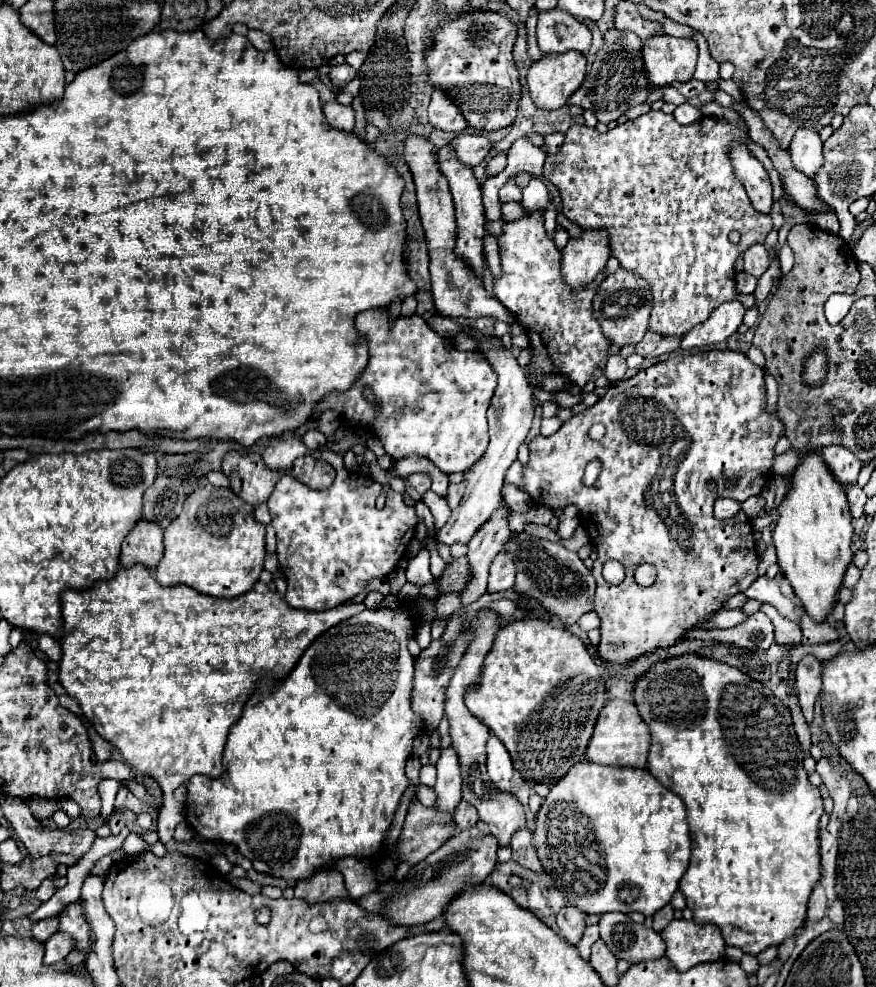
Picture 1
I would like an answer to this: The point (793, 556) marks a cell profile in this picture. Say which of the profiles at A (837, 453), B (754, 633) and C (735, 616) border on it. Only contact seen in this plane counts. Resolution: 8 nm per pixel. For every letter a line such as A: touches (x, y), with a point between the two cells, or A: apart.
A: touches (829, 470)
B: apart
C: apart

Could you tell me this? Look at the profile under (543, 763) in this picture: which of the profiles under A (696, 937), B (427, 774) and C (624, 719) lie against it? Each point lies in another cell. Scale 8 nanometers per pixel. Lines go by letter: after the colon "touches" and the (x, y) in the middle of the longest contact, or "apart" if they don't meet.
A: apart
B: apart
C: touches (593, 730)

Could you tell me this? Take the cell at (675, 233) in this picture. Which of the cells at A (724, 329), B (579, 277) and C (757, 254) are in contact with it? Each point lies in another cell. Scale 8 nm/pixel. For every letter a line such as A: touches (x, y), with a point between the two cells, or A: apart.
A: touches (712, 311)
B: touches (606, 236)
C: touches (751, 245)

